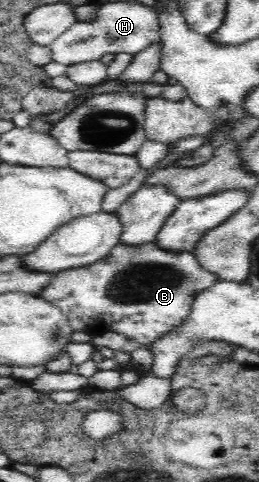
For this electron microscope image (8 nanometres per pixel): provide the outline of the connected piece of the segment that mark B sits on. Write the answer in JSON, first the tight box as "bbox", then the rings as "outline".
{"bbox":[37,242,217,347],"outline":[[[122,242],[114,247],[109,255],[87,267],[60,271],[50,277],[37,295],[49,302],[57,304],[70,317],[76,331],[87,331],[93,336],[116,332],[130,339],[141,341],[145,347],[151,345],[161,335],[169,333],[177,327],[187,313],[195,294],[217,279],[203,271],[195,261],[192,253],[178,255],[161,251],[154,243],[139,247],[129,247]]]}

